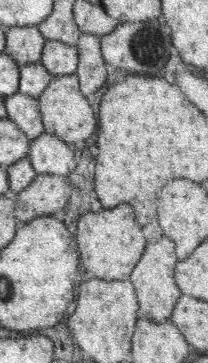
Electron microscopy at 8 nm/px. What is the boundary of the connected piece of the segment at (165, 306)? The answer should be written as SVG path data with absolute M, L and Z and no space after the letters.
M162 235L156 242L146 240L146 249L128 276L128 279L134 284L134 290L138 296L139 311L137 315L139 318L147 318L158 324L171 320L172 313L182 294L174 279L174 267L178 261L175 245L170 238Z

